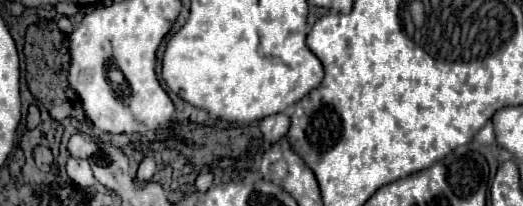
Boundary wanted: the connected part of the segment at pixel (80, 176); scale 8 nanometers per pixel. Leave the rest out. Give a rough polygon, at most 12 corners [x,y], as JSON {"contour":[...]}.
{"contour":[[69,158],[67,176],[81,188],[95,184],[87,160]]}

